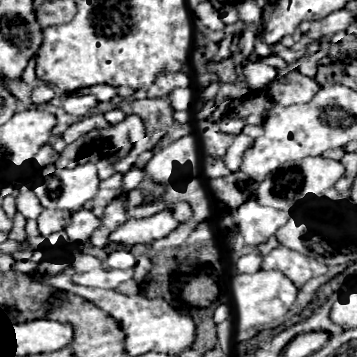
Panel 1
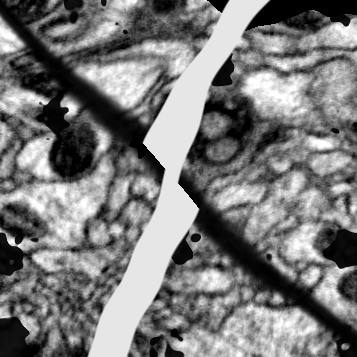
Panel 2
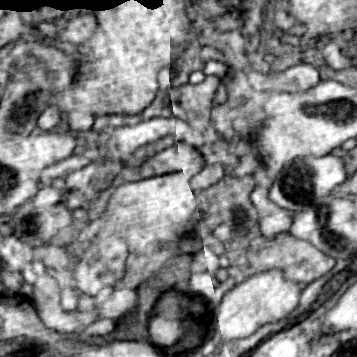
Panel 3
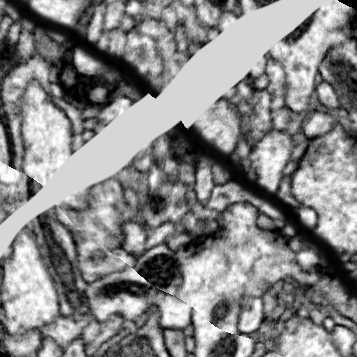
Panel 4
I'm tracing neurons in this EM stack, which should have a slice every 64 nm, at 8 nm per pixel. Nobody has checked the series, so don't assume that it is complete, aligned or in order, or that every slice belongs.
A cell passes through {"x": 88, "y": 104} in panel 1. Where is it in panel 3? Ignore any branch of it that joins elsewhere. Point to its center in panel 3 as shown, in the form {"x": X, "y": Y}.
{"x": 81, "y": 123}

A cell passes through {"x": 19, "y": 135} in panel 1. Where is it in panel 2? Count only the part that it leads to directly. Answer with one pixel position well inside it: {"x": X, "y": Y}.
{"x": 354, "y": 289}

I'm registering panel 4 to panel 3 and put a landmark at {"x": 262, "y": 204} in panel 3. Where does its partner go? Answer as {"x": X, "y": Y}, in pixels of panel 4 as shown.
{"x": 158, "y": 233}

